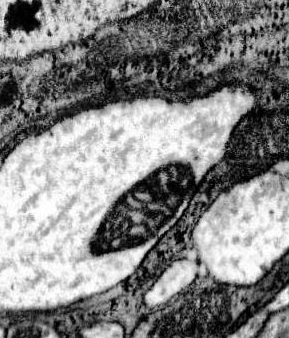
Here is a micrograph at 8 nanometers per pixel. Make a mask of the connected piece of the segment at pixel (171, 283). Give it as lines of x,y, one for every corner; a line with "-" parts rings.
175,259
171,265
159,275
159,279
153,283
153,287
145,293
145,305
147,307
159,307
165,305
169,299
177,297
183,289
187,289
195,277
197,277
197,259

